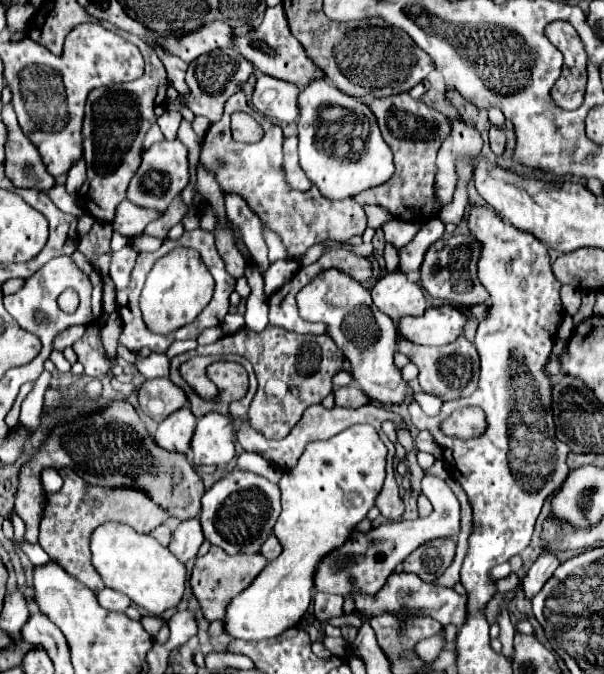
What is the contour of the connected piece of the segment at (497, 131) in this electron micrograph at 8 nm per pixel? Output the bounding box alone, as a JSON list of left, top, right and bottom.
[489,128,507,156]

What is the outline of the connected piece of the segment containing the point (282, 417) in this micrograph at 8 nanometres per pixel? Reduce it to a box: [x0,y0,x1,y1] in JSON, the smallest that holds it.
[170,326,343,440]

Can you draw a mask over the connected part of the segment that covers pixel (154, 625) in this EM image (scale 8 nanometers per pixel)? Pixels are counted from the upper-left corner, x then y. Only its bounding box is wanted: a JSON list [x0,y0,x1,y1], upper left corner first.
[141,614,167,636]

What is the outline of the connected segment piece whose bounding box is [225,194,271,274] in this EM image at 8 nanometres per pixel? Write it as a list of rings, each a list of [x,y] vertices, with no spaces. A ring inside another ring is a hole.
[[[233,194],[225,196],[225,206],[227,206],[229,222],[239,230],[259,272],[265,274],[271,262],[267,260],[267,244],[263,240],[263,228],[259,218],[249,210],[249,206],[245,204],[245,200],[241,200],[241,196],[233,196]]]

